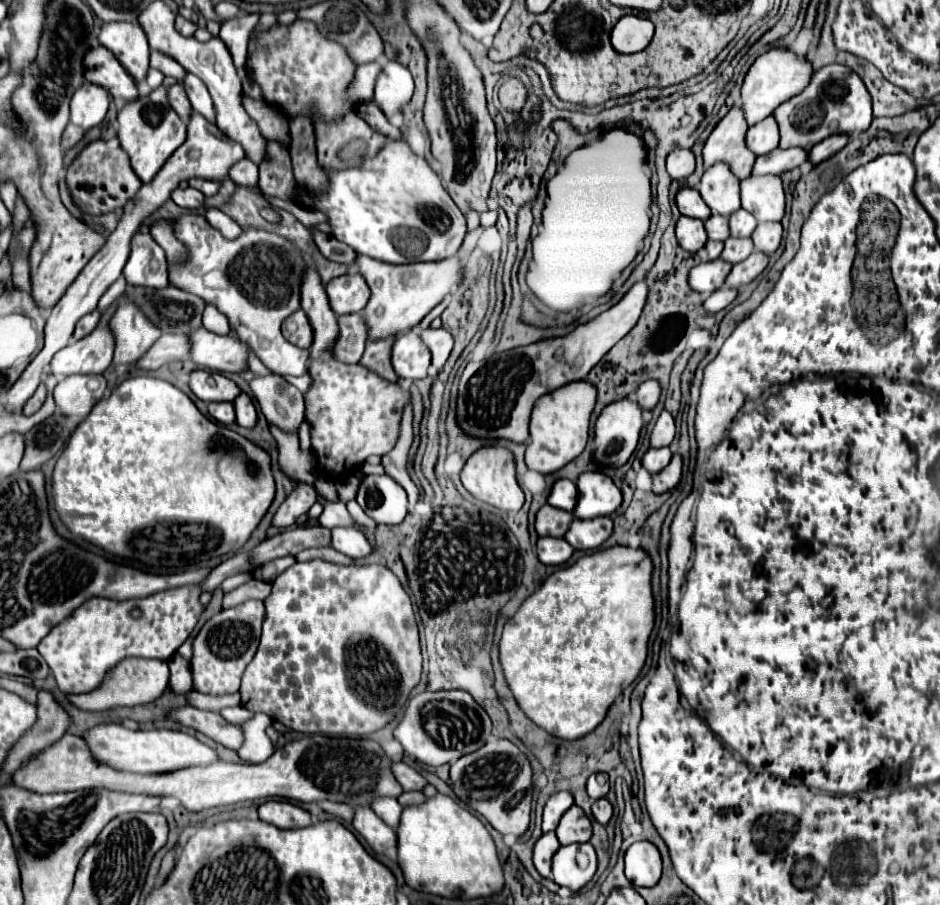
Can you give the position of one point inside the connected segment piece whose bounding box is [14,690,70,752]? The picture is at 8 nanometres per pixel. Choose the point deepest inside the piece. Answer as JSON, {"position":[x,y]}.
{"position":[52,721]}

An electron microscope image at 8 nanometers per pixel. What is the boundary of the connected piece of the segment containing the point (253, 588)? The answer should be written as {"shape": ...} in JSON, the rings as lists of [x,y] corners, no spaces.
{"shape":[[[250,580],[248,584],[228,592],[224,596],[224,608],[234,608],[242,602],[248,602],[248,600],[264,600],[266,596],[270,596],[270,590],[272,590],[272,584],[270,582],[262,582],[262,580]]]}

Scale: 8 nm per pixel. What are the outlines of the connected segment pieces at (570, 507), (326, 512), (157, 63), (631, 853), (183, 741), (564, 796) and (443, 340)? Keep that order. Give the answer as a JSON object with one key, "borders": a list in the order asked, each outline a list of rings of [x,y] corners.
{"borders":[[[[556,480],[552,494],[548,498],[548,504],[554,508],[562,508],[566,512],[574,512],[578,500],[578,488],[574,486],[572,480]]],[[[318,498],[318,502],[323,506],[323,512],[318,518],[321,526],[332,530],[334,526],[358,526],[358,522],[348,514],[346,504],[330,504]]],[[[158,50],[150,52],[150,66],[158,68],[164,76],[176,78],[178,82],[182,82],[182,78],[186,78],[186,70],[182,70],[182,66],[178,66],[178,62],[174,62],[170,56],[158,54]]],[[[634,842],[626,850],[626,878],[634,886],[654,886],[662,874],[660,852],[650,842]]],[[[98,724],[82,734],[86,738],[86,744],[90,746],[90,754],[98,758],[98,762],[114,768],[114,770],[126,770],[126,772],[172,772],[180,768],[190,766],[204,766],[210,764],[216,758],[216,752],[202,744],[196,736],[190,736],[180,730],[166,730],[166,728],[154,728],[154,730],[128,730],[122,724]]],[[[556,792],[550,796],[550,800],[544,806],[544,822],[542,822],[542,832],[552,832],[556,830],[562,814],[574,804],[574,798],[570,792]]],[[[426,328],[420,332],[424,344],[430,348],[432,352],[432,366],[440,372],[442,366],[446,364],[450,352],[452,352],[452,346],[454,346],[454,338],[450,332],[446,332],[444,328],[438,328],[438,330],[432,330],[432,328]]]]}

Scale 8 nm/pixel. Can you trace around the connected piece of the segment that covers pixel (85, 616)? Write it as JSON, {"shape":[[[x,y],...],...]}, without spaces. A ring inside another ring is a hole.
{"shape":[[[180,586],[170,588],[164,592],[150,594],[150,598],[130,598],[126,602],[110,602],[108,598],[90,598],[90,602],[84,602],[66,618],[66,622],[60,622],[50,630],[48,636],[44,636],[38,644],[38,652],[48,662],[54,676],[84,676],[84,688],[96,688],[106,670],[118,664],[120,660],[128,656],[142,656],[142,658],[156,658],[156,660],[170,660],[176,650],[184,644],[184,640],[192,634],[194,626],[198,624],[204,606],[200,604],[200,586]],[[138,606],[142,610],[142,618],[130,618],[130,610]]]}

